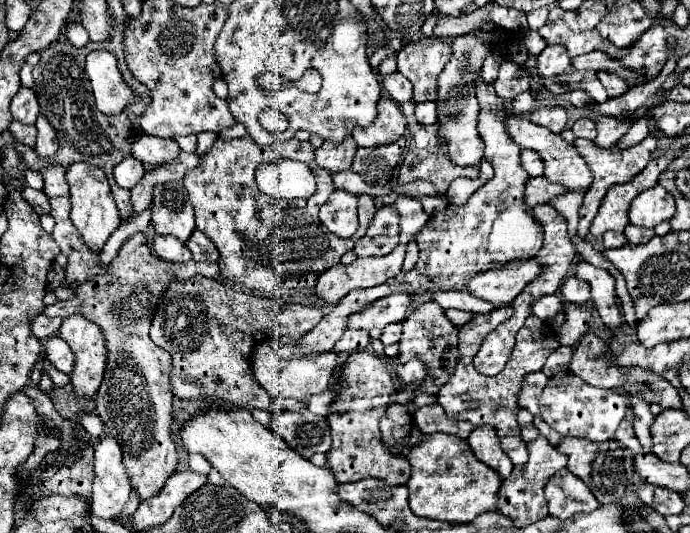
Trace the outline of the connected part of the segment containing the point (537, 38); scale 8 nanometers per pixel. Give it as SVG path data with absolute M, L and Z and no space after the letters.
M531 31L529 36L524 39L524 43L529 55L537 56L547 46L545 40L537 31Z

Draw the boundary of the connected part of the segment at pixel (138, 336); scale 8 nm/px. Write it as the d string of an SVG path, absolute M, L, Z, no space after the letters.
M135 233L133 237L123 241L117 257L113 259L113 263L109 265L105 273L99 273L97 277L93 277L91 281L75 289L75 299L57 301L55 305L45 307L43 311L43 315L47 317L63 317L63 319L71 315L83 315L85 319L101 327L105 345L107 345L107 367L105 367L103 383L95 395L95 409L97 409L99 419L103 421L105 433L113 435L117 443L123 447L121 451L123 451L123 465L127 469L127 479L131 483L131 491L137 493L141 501L155 497L163 489L165 481L175 473L175 467L177 467L177 451L171 439L171 399L173 399L171 385L169 385L171 361L169 361L169 353L163 353L163 349L151 341L149 327L151 327L157 299L161 297L169 281L189 279L189 277L195 277L197 273L207 275L207 277L217 277L219 267L217 263L189 261L183 265L173 265L173 263L161 261L159 257L151 255L145 233Z

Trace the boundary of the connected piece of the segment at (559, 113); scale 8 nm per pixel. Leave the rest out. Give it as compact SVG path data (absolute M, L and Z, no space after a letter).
M539 107L535 111L531 111L529 119L537 125L547 127L553 133L561 133L567 125L567 115L563 107Z

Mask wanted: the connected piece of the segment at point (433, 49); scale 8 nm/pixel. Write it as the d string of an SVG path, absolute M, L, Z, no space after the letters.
M437 37L419 39L397 53L397 71L403 73L413 85L413 101L437 101L437 75L447 65L451 53L451 45L447 41L437 41Z

